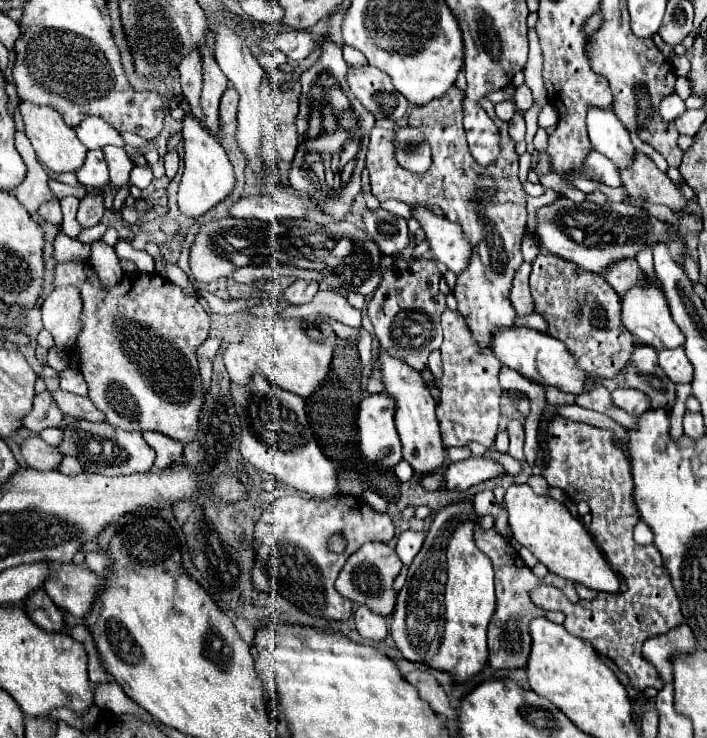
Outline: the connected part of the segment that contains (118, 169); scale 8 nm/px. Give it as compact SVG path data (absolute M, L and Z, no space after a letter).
M105 146L105 162L109 166L111 172L111 184L115 184L117 188L125 186L129 182L129 172L133 168L133 164L129 164L129 156L123 148L117 146Z

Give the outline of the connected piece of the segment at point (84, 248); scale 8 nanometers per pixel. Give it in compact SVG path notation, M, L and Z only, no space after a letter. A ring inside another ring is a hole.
M61 232L53 242L53 258L59 264L67 260L89 260L89 244L81 244Z

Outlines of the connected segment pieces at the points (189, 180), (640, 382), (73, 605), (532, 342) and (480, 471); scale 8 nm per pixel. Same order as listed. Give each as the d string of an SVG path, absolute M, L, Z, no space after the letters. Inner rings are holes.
M189 116L183 118L181 136L183 136L183 150L185 150L185 156L183 156L185 170L179 184L179 208L183 214L195 218L211 210L217 202L221 202L233 190L235 176L223 146L201 124L197 124L197 120Z
M635 346L623 376L629 388L643 390L651 398L651 408L671 410L675 400L675 384L665 376L665 372L661 372L657 364L657 352L651 346Z
M49 562L51 574L45 578L43 590L51 596L57 608L73 616L85 616L101 588L101 578L87 566Z
M497 328L491 334L491 350L493 354L501 360L501 364L517 370L521 376L539 382L539 384L549 384L549 386L557 386L563 392L571 392L571 394L581 394L585 388L585 382L591 380L589 376L585 376L585 372L581 372L575 362L573 356L567 352L567 348L563 346L563 342L551 338L549 334L531 330L531 328Z
M467 458L461 462L451 462L445 468L445 490L467 490L473 484L479 484L483 480L495 478L499 474L503 474L505 470L487 458Z

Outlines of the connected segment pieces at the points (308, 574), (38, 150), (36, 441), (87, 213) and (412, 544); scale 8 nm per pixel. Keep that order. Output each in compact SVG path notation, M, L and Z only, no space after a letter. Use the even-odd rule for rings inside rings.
M283 496L277 498L269 510L259 518L255 528L255 548L257 560L253 568L253 584L259 590L269 594L279 594L299 606L303 612L311 616L321 616L327 620L347 620L351 616L351 602L335 590L335 580L339 570L343 568L345 560L365 542L387 542L395 536L395 526L387 514L375 512L363 498L355 496L333 496L327 500L317 498L301 498L301 496ZM341 534L345 538L345 550L333 552L329 548L329 540Z
M21 102L19 112L25 122L25 134L31 140L37 158L53 172L75 172L87 154L87 148L79 142L75 130L61 120L61 114L51 106L37 106L33 102Z
M39 436L25 438L21 442L21 454L33 470L55 470L55 466L63 460L57 448L45 444Z
M87 194L81 200L79 212L77 212L77 222L81 224L81 228L93 228L95 224L99 224L103 210L105 210L105 206L103 206L101 194Z
M411 530L401 532L401 536L399 536L397 544L395 544L395 552L397 552L397 556L401 558L403 564L409 566L413 562L413 558L421 550L423 540L425 540L425 532L411 532Z

